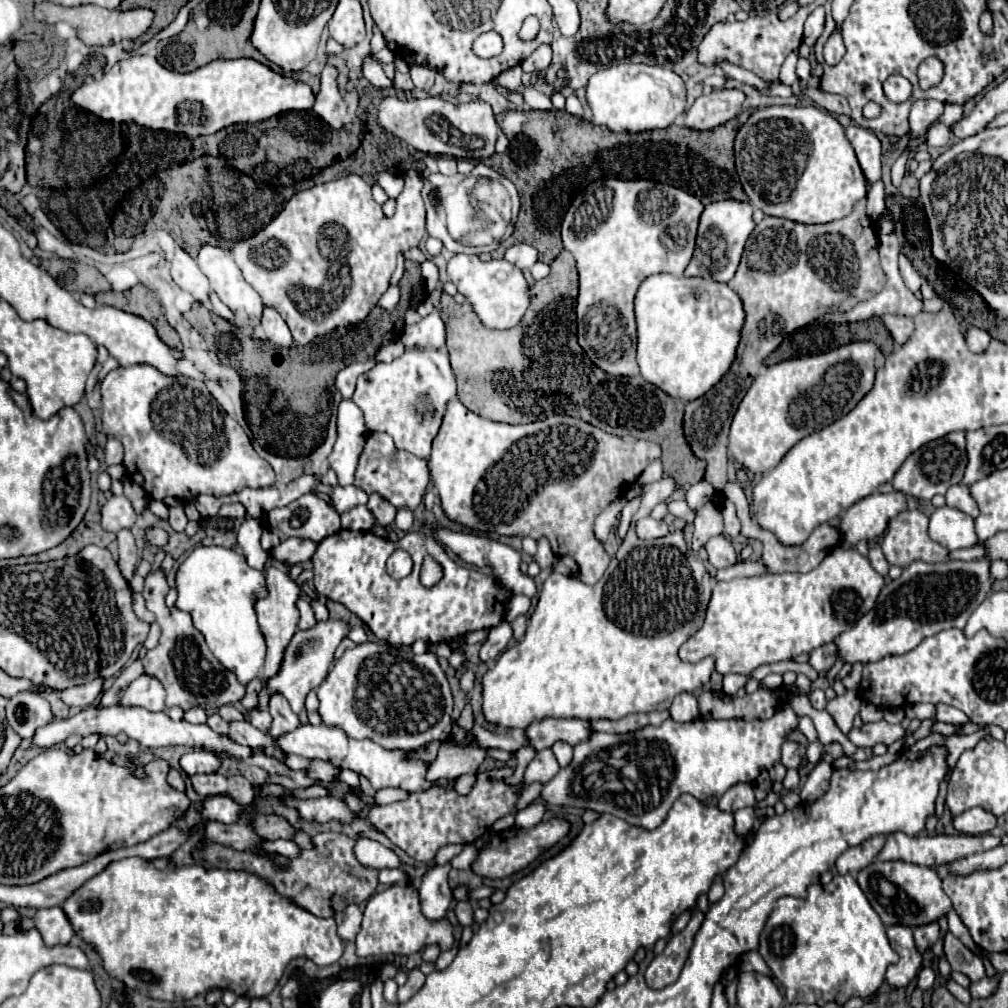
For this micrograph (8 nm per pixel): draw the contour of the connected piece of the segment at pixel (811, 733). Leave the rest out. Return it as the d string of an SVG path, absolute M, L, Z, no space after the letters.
M802 716L802 718L800 718L798 728L800 728L800 732L808 738L808 742L814 742L814 740L816 740L816 730L814 730L814 724L812 724L812 720L810 720L808 716Z

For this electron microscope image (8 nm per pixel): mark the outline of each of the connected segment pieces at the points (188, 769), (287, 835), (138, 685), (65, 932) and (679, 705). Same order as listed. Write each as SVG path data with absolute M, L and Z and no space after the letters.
M192 750L180 758L180 768L188 774L210 774L216 772L220 766L220 758L216 754L204 752L204 750Z
M256 816L254 828L264 840L290 840L294 836L294 828L280 816Z
M142 674L126 688L120 706L142 706L150 712L162 712L166 708L164 700L166 700L166 692L162 684L156 678Z
M60 906L36 910L34 924L36 924L36 930L42 934L46 946L68 944L70 938L74 936L72 924L68 922L68 918Z
M678 694L670 706L670 718L674 722L692 722L700 716L700 704L696 694Z

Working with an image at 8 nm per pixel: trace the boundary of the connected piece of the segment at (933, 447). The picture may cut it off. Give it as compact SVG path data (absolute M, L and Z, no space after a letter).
M950 432L944 438L938 438L918 448L916 452L912 452L896 472L892 486L898 492L904 492L906 496L912 496L918 500L932 500L936 494L946 494L950 486L962 482L966 464L968 464L968 454L966 454L964 432Z

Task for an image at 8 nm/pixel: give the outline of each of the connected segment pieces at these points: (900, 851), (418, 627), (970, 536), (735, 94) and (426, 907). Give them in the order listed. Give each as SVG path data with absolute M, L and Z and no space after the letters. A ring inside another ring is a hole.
M894 832L888 836L886 846L882 850L882 854L878 854L876 860L902 860L908 864L918 864L918 866L942 866L948 862L954 862L958 858L966 858L970 854L976 852L986 852L994 846L1000 844L1000 836L994 834L978 834L978 836L968 836L968 834L956 834L956 836L948 836L948 834L940 834L940 836L906 836L902 832Z
M340 530L318 542L312 564L316 592L344 604L368 624L376 638L386 640L390 646L412 646L414 640L450 644L468 632L494 628L504 620L512 596L512 592L494 576L458 566L438 542L420 532L406 532L398 542L390 542L374 532ZM394 550L406 550L414 560L414 570L402 580L394 580L386 572L386 560ZM424 554L430 554L444 568L442 580L432 588L426 588L420 582Z
M942 506L934 510L934 514L930 516L928 532L934 542L946 546L948 550L958 550L978 544L974 518L950 506Z
M720 88L712 90L710 94L702 94L686 112L684 124L694 130L710 130L720 124L726 124L738 112L742 112L744 98L746 98L744 92L736 88L734 90Z
M432 866L420 880L418 898L422 914L428 920L440 920L452 902L452 890L448 886L448 866Z

